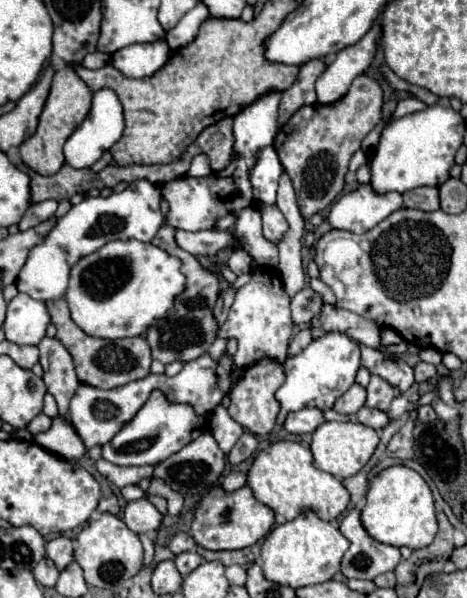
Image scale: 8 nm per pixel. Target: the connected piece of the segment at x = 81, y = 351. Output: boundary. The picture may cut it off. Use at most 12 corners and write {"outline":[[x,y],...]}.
{"outline":[[64,298],[46,302],[80,382],[116,388],[150,372],[144,336],[84,334]]}

